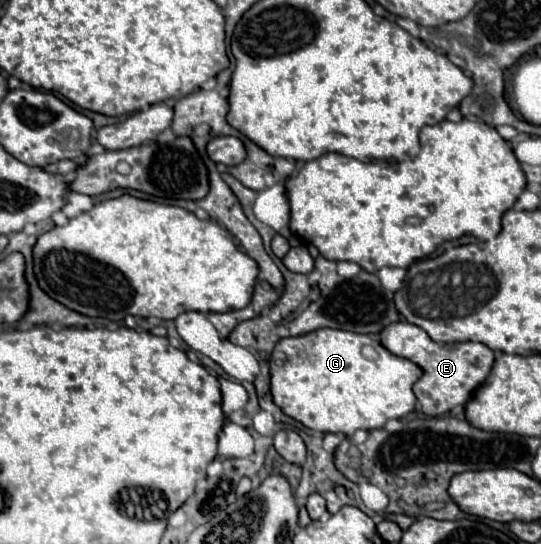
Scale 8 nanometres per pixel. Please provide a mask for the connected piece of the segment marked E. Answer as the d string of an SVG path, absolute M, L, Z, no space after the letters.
M405 320L387 326L387 330L383 330L383 334L379 334L379 336L381 336L383 346L389 352L393 352L401 358L407 358L423 368L425 374L415 382L413 390L421 404L421 410L427 416L441 416L441 414L453 410L455 406L465 406L467 400L473 396L473 392L485 382L485 378L489 376L491 366L495 362L493 350L481 342L439 344L439 342L433 342L423 328L409 324Z

